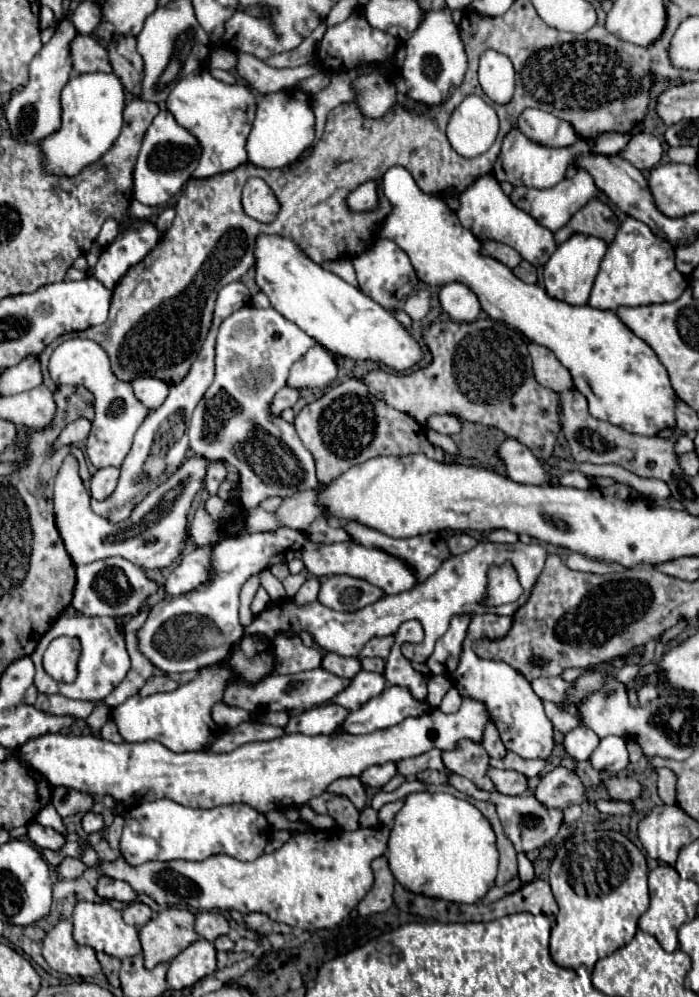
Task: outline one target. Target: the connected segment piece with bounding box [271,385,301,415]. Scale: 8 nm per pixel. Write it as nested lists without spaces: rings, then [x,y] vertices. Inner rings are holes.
[[[283,387],[277,395],[275,395],[275,399],[273,399],[273,405],[271,405],[271,411],[275,413],[275,415],[279,415],[285,407],[293,407],[297,401],[299,401],[299,397],[301,397],[301,391],[297,389],[297,387]]]

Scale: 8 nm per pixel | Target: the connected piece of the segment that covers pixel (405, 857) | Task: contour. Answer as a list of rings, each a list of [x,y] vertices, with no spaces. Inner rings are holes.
[[[411,793],[395,817],[387,859],[395,879],[411,893],[453,903],[477,903],[495,885],[499,851],[487,817],[449,793]]]

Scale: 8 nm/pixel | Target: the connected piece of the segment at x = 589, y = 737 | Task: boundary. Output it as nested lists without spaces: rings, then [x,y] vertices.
[[[585,725],[575,727],[571,733],[565,735],[563,747],[565,751],[575,759],[575,761],[587,761],[593,753],[593,749],[597,749],[599,745],[599,737]]]

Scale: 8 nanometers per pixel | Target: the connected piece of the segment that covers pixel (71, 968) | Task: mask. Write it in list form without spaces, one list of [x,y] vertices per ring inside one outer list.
[[[59,921],[43,939],[43,957],[51,969],[73,979],[93,977],[101,965],[91,947],[83,947],[73,939],[73,921]]]

